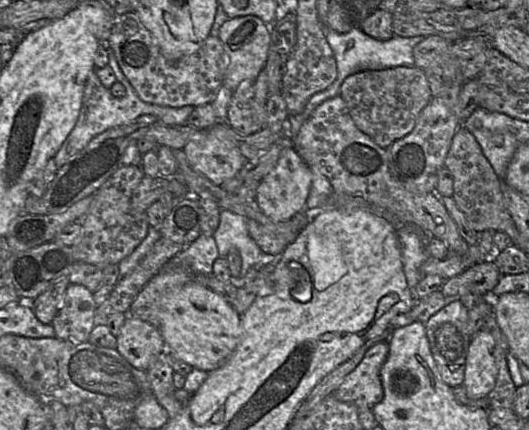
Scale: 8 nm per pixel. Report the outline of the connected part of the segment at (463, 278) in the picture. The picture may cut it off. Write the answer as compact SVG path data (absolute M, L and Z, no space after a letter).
M484 261L445 280L440 290L445 296L472 293L477 297L483 297L485 294L491 293L500 276L499 269L493 261Z

